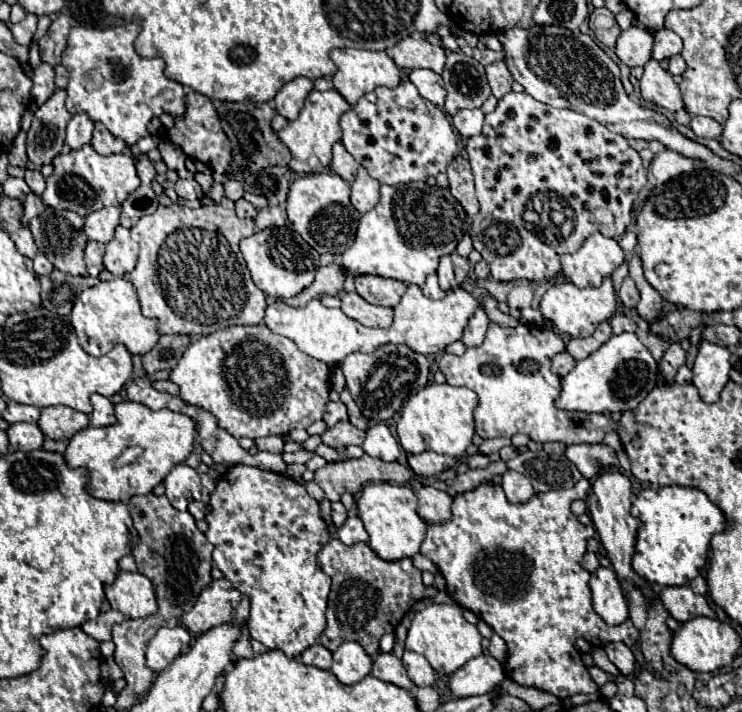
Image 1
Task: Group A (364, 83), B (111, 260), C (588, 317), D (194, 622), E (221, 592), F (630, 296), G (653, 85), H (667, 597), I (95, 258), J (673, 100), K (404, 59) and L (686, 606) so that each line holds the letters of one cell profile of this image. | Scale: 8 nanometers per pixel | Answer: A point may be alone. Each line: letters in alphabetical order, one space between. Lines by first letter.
A
B
C
D E
F
G J
H L
I
K

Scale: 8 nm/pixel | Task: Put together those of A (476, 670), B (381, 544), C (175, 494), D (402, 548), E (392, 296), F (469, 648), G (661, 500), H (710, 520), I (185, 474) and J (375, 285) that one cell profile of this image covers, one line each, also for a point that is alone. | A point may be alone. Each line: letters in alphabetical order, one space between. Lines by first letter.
A
B D
C I
E J
F
G H

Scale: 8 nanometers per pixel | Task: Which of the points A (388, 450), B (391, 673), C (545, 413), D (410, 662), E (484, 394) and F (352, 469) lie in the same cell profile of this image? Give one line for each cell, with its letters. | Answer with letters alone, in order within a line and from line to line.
A
B
C E
D
F

